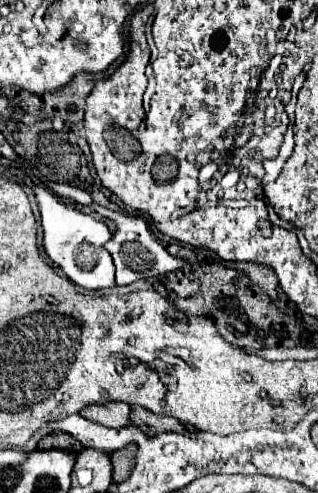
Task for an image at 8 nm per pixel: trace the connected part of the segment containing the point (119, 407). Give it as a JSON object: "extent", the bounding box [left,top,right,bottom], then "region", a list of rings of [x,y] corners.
{"extent":[81,402,131,428],"region":[[[109,402],[109,404],[93,404],[81,412],[83,418],[103,424],[107,428],[125,428],[131,424],[131,406],[123,402]]]}

